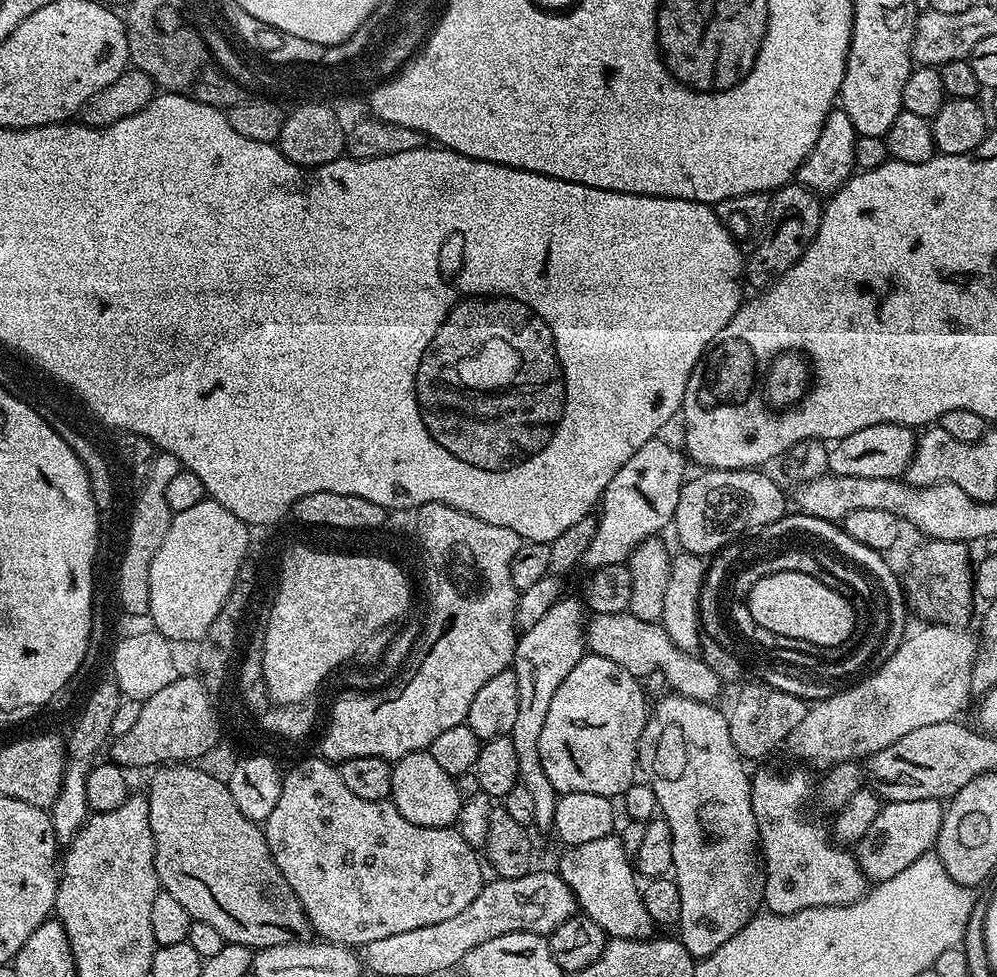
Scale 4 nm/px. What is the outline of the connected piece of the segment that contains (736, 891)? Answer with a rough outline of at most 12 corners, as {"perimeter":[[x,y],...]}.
{"perimeter":[[668,694],[636,751],[694,958],[766,900],[750,772],[715,703]]}

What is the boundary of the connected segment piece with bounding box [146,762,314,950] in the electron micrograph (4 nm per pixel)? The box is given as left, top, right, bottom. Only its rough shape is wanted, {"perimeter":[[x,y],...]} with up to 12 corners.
{"perimeter":[[157,767],[161,889],[253,950],[312,924],[219,775]]}

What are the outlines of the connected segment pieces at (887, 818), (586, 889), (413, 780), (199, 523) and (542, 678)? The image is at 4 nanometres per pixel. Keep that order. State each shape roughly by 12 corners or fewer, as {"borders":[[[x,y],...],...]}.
{"borders":[[[939,800],[888,802],[855,845],[869,881],[933,851]],[[619,835],[563,849],[558,871],[609,937],[654,925]],[[431,751],[392,764],[392,805],[414,826],[455,825],[462,797]],[[206,498],[150,562],[151,627],[200,642],[249,555],[249,525]],[[565,595],[516,642],[518,715],[510,733],[535,827],[558,794],[538,738],[566,674],[586,655],[586,608]]]}

